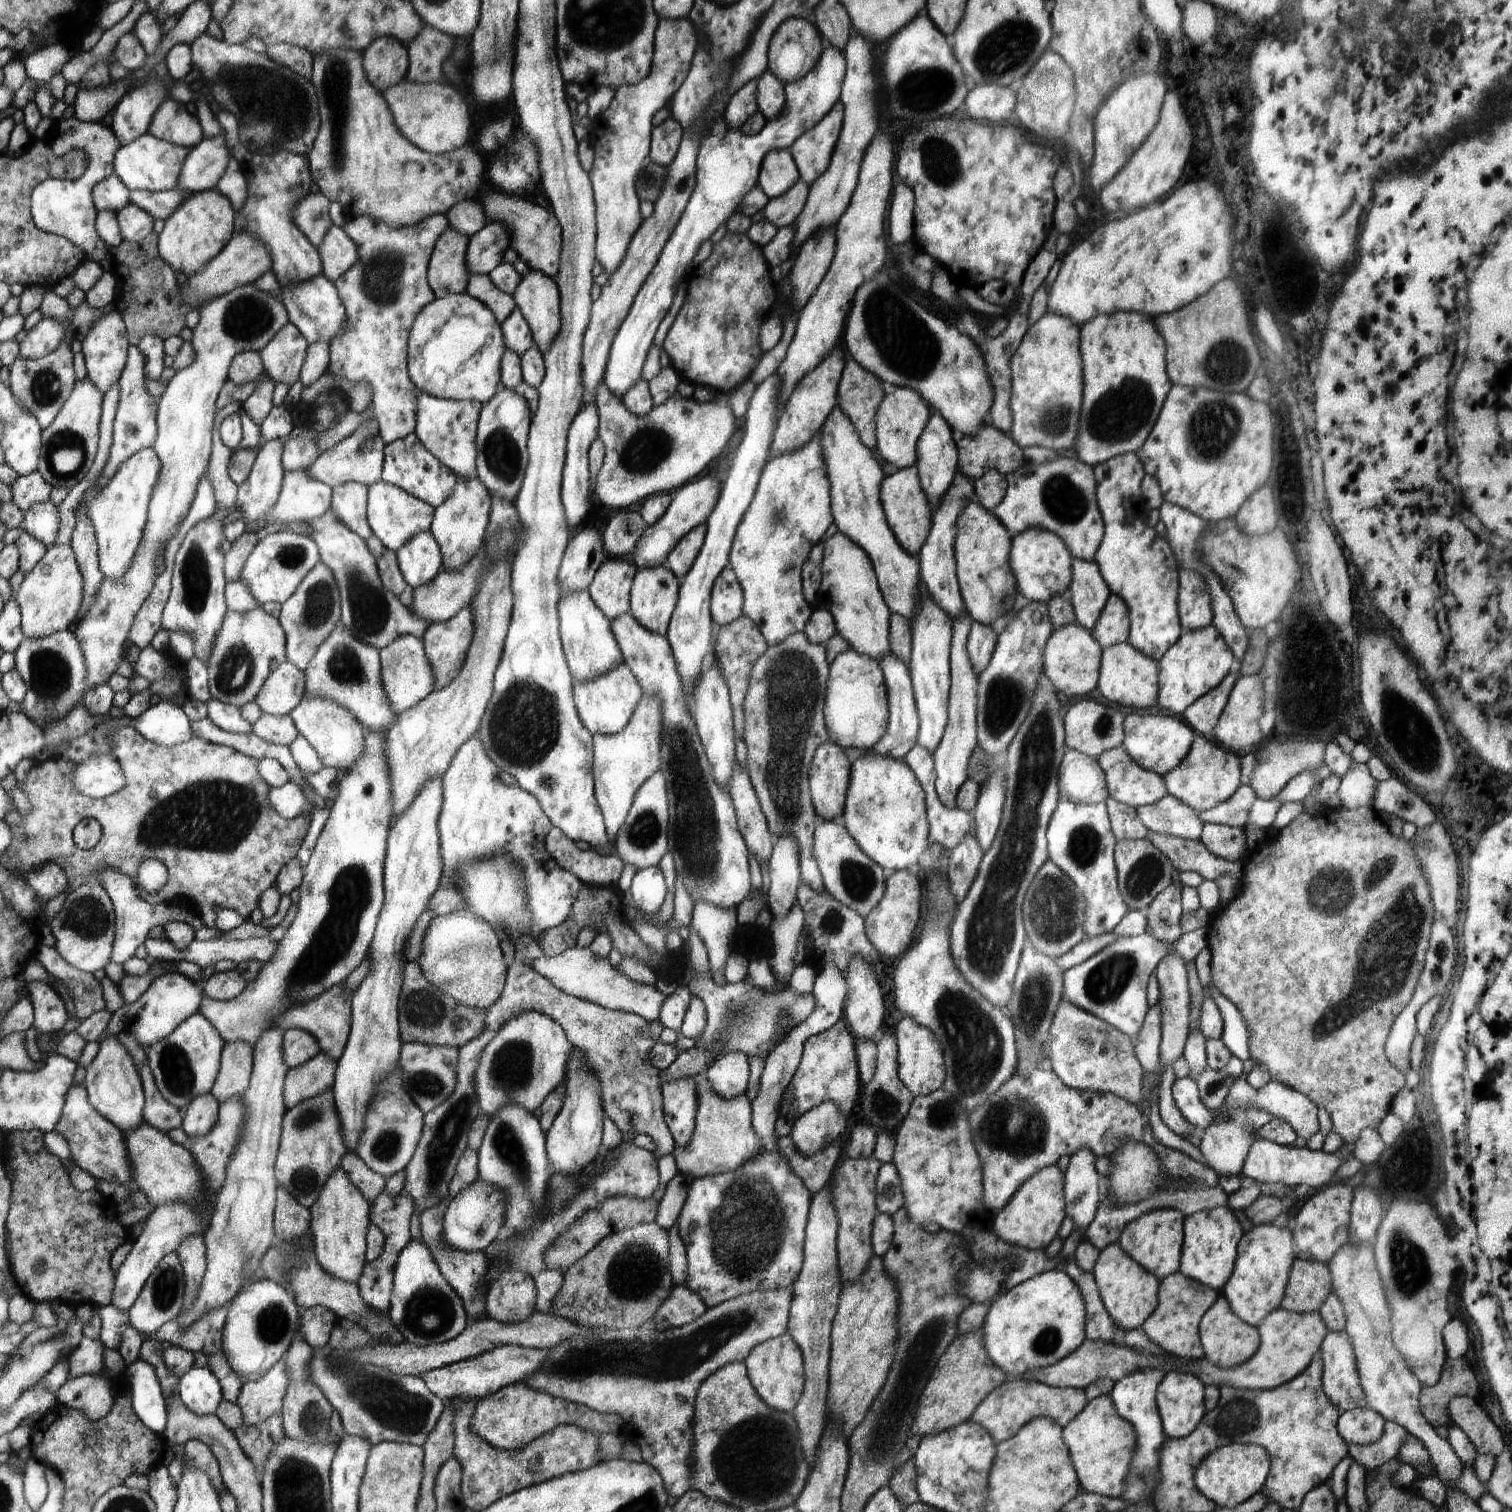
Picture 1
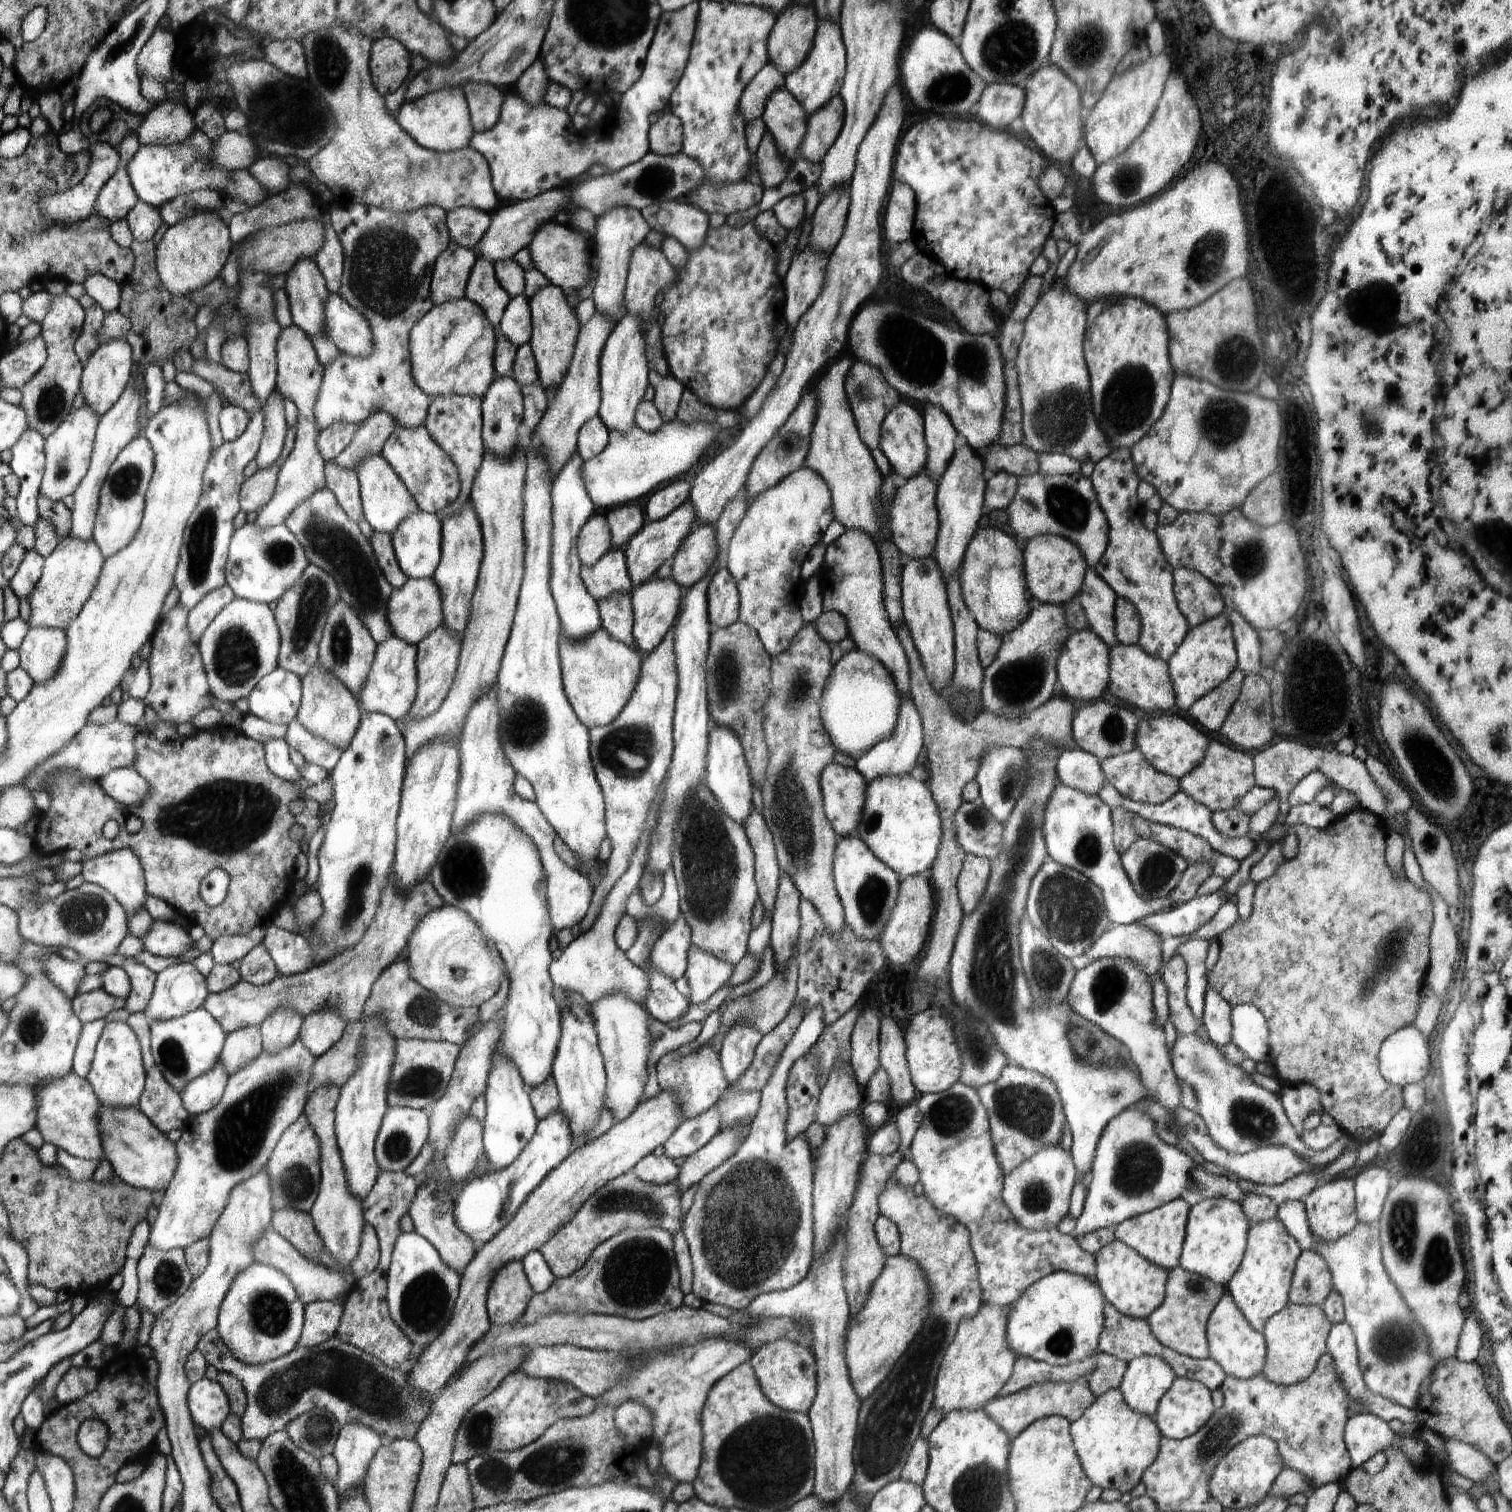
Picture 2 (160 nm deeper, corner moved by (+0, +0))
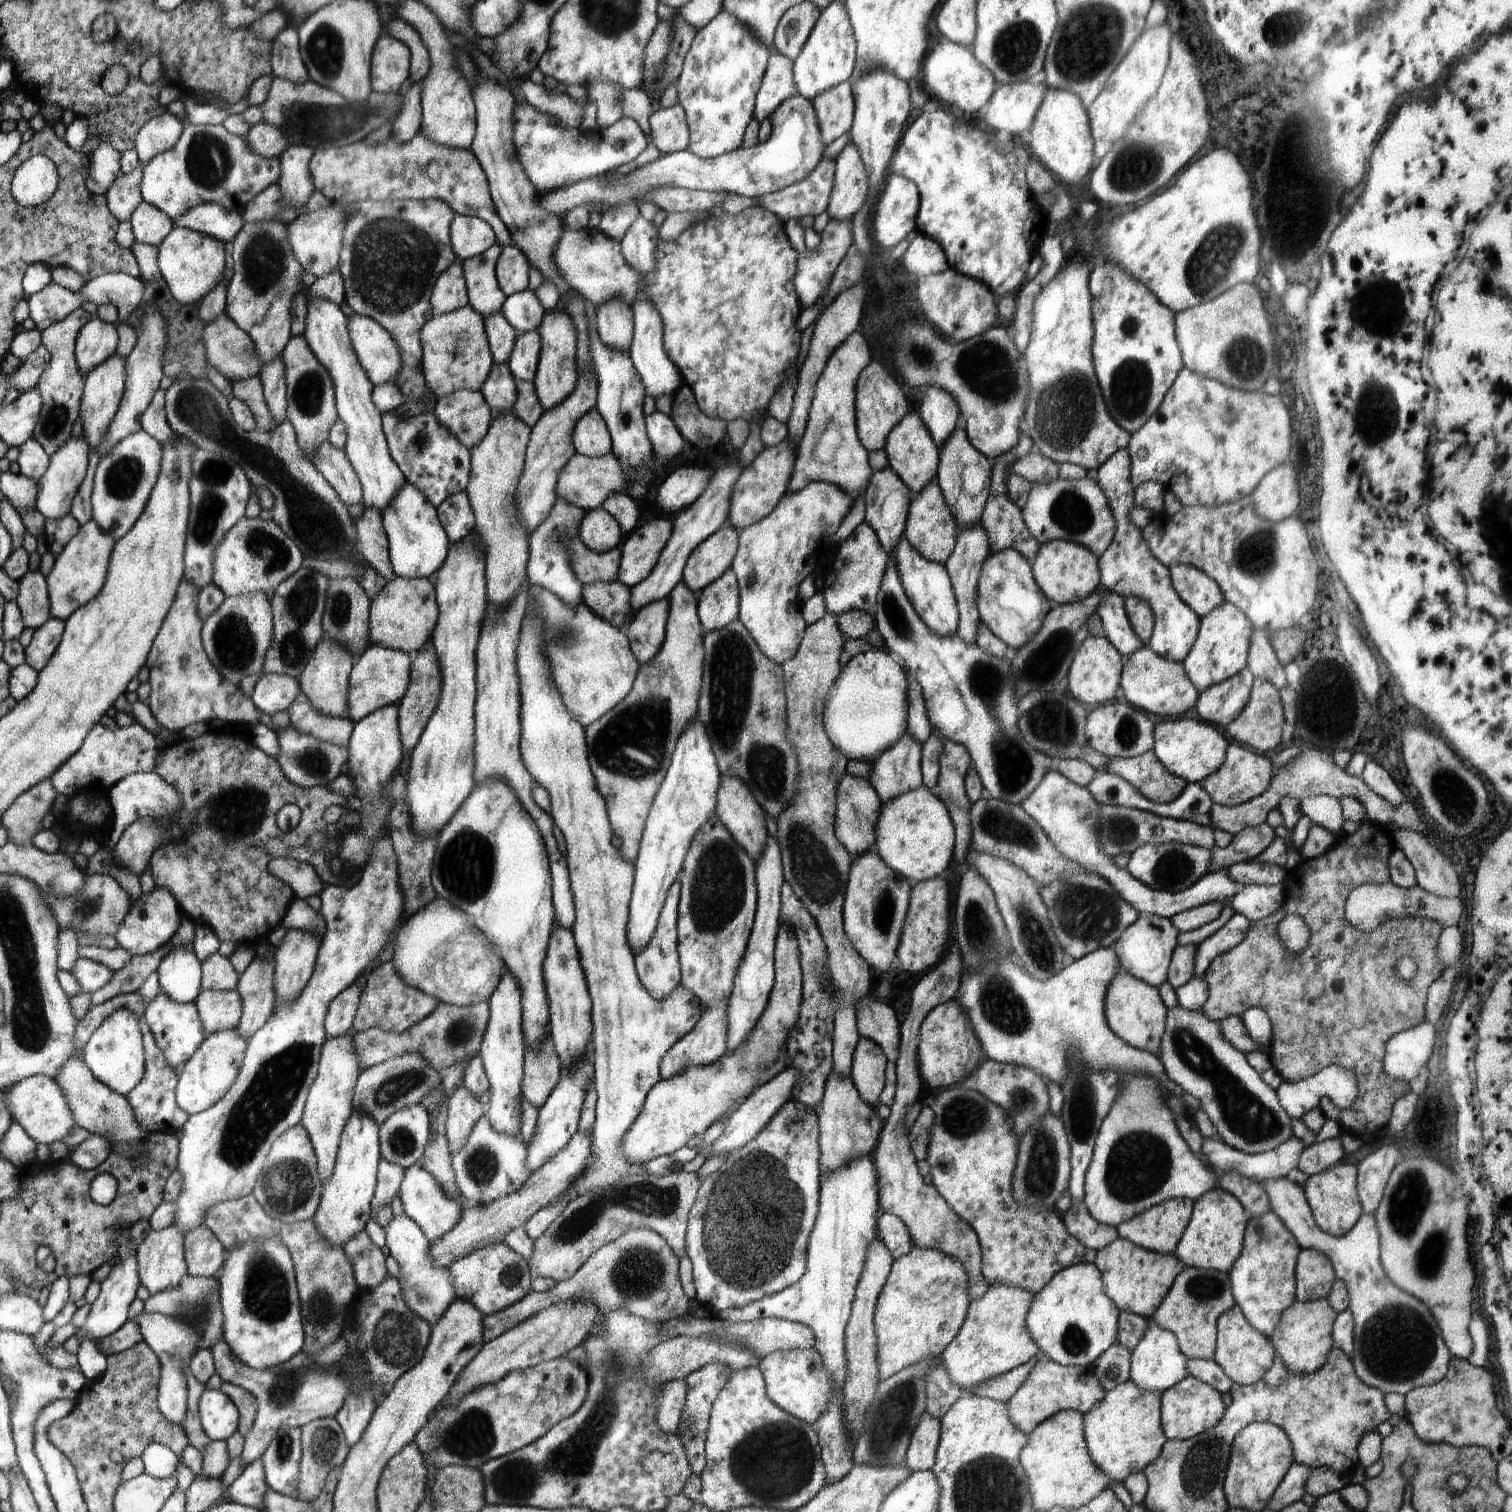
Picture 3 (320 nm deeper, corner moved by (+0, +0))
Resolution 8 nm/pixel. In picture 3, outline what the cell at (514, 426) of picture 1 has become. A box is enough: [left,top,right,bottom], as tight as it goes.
[481,363,517,415]

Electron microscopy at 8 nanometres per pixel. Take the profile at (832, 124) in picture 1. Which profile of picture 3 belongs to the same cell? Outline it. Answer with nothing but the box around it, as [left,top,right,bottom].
[812,81,855,146]

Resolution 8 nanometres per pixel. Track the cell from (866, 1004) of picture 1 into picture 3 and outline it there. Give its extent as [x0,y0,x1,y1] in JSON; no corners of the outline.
[850,1037,886,1109]

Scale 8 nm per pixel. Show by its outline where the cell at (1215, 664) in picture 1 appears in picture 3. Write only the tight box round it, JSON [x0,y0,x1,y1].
[1182,600,1253,692]

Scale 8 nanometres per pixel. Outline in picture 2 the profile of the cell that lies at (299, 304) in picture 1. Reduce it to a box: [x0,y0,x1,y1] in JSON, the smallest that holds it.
[325,294,375,359]

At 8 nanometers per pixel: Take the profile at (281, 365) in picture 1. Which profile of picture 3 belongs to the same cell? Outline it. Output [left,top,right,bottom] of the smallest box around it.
[283,336,339,460]

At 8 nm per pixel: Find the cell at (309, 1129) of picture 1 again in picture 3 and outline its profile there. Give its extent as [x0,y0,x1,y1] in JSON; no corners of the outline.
[252,1123,324,1224]

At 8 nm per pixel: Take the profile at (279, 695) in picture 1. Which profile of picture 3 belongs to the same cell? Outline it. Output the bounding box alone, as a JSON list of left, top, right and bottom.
[252,673,300,714]

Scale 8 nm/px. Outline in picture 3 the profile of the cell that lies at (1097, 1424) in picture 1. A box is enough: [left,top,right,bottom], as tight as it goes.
[1084,1380,1167,1482]

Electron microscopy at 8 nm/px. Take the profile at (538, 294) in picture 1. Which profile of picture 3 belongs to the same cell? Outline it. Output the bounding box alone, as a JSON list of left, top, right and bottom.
[533,308,580,411]

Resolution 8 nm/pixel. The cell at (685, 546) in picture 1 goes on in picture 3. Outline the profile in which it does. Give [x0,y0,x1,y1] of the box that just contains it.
[682,520,739,592]

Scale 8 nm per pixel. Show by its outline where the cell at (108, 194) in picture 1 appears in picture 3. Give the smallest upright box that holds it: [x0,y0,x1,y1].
[105,164,143,222]

